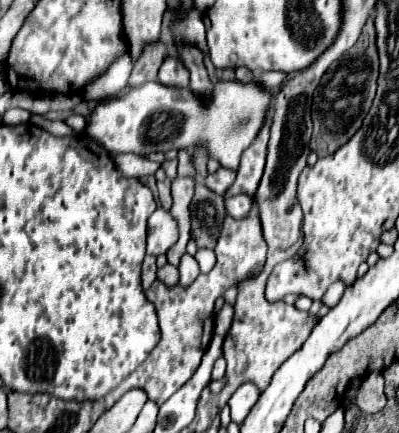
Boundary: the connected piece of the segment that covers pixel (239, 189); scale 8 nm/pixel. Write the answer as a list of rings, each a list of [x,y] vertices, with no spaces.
[[[272,110],[266,116],[266,122],[264,122],[264,128],[260,130],[260,136],[254,140],[254,144],[246,152],[243,152],[237,171],[237,178],[224,194],[225,198],[241,193],[255,194],[265,167],[270,120],[272,120]]]

